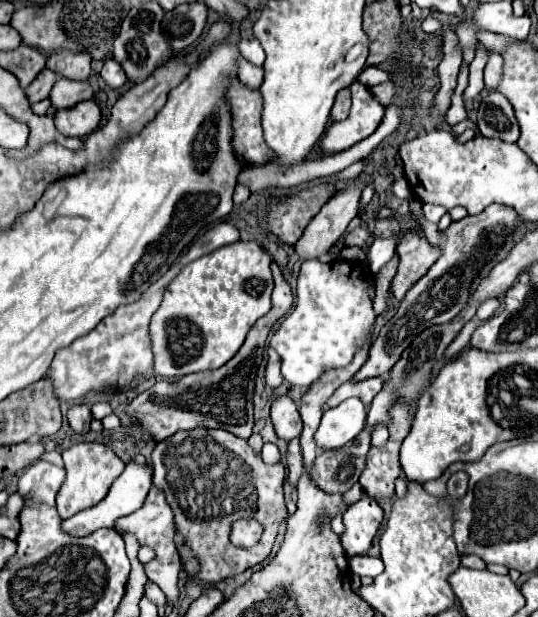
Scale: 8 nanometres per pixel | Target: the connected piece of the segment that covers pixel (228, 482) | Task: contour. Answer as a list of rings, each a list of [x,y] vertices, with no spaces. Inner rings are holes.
[[[193,429],[171,435],[169,439],[157,443],[157,447],[151,453],[151,465],[153,465],[153,485],[165,493],[165,499],[175,515],[175,533],[183,539],[183,545],[199,561],[199,571],[193,577],[201,581],[203,589],[215,587],[223,579],[243,573],[245,569],[259,565],[269,557],[279,527],[287,519],[287,509],[283,501],[285,467],[281,463],[275,465],[263,463],[261,455],[251,449],[247,439],[235,437],[229,431]],[[241,517],[255,517],[259,523],[265,525],[261,541],[251,549],[235,549],[233,543],[229,541],[231,523]]]

